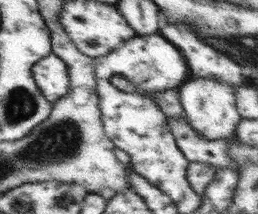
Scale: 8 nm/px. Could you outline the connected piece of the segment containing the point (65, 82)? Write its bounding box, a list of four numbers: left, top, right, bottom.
[33,53,70,105]

